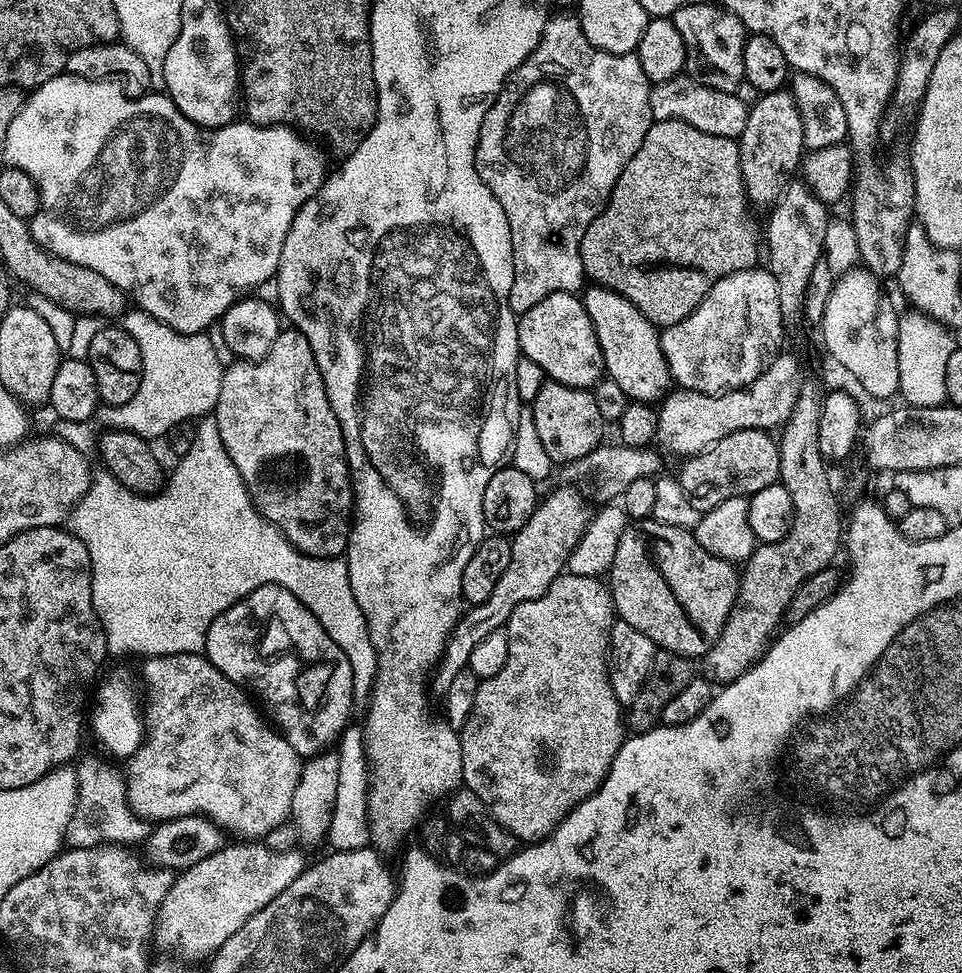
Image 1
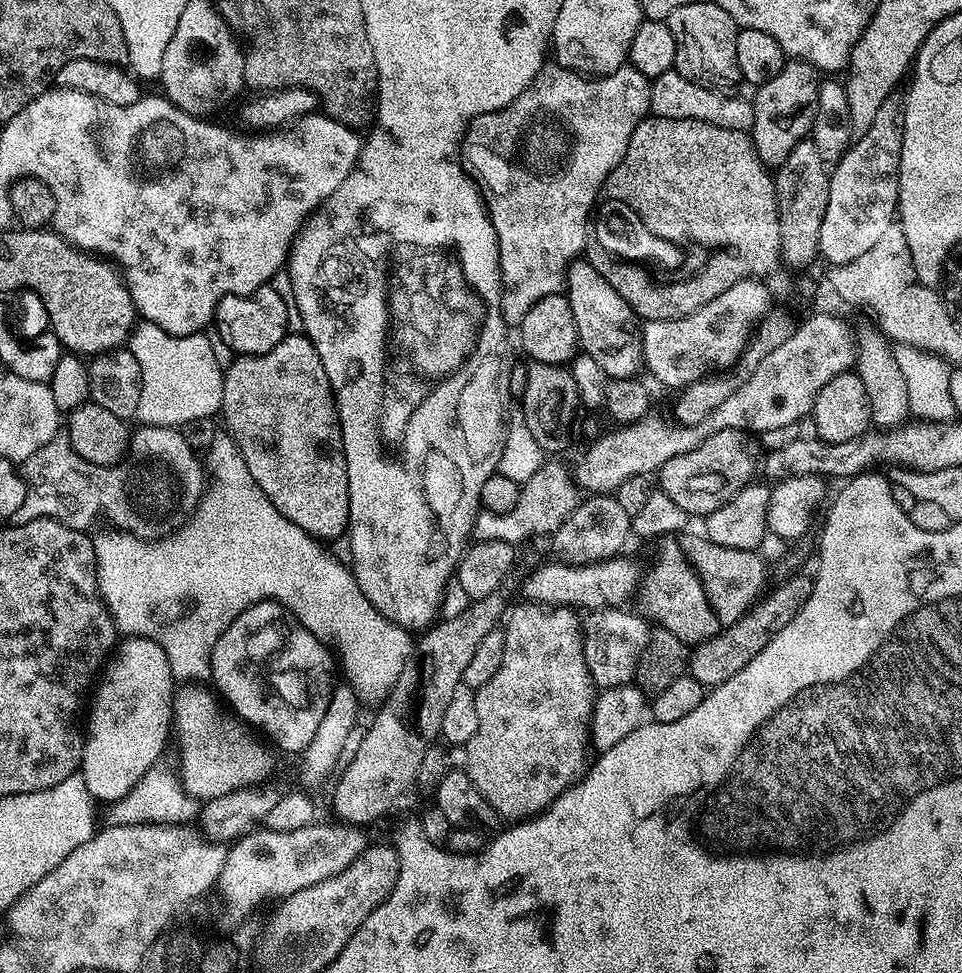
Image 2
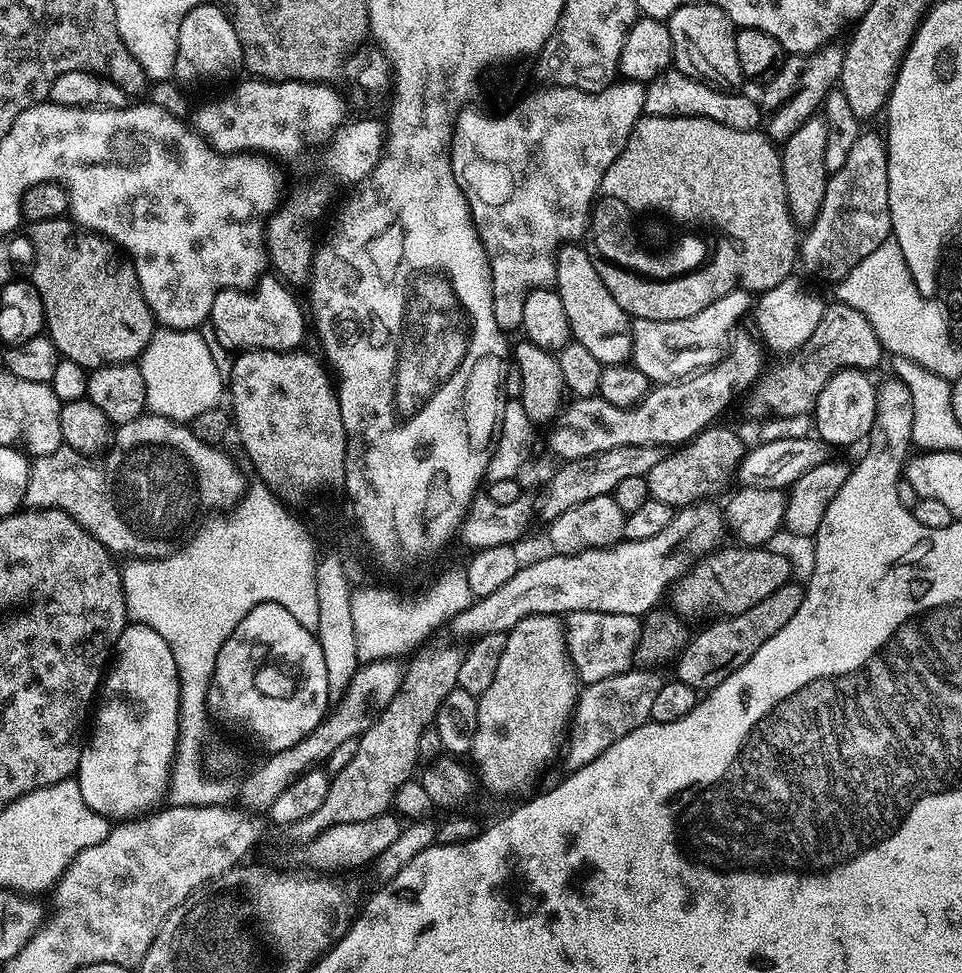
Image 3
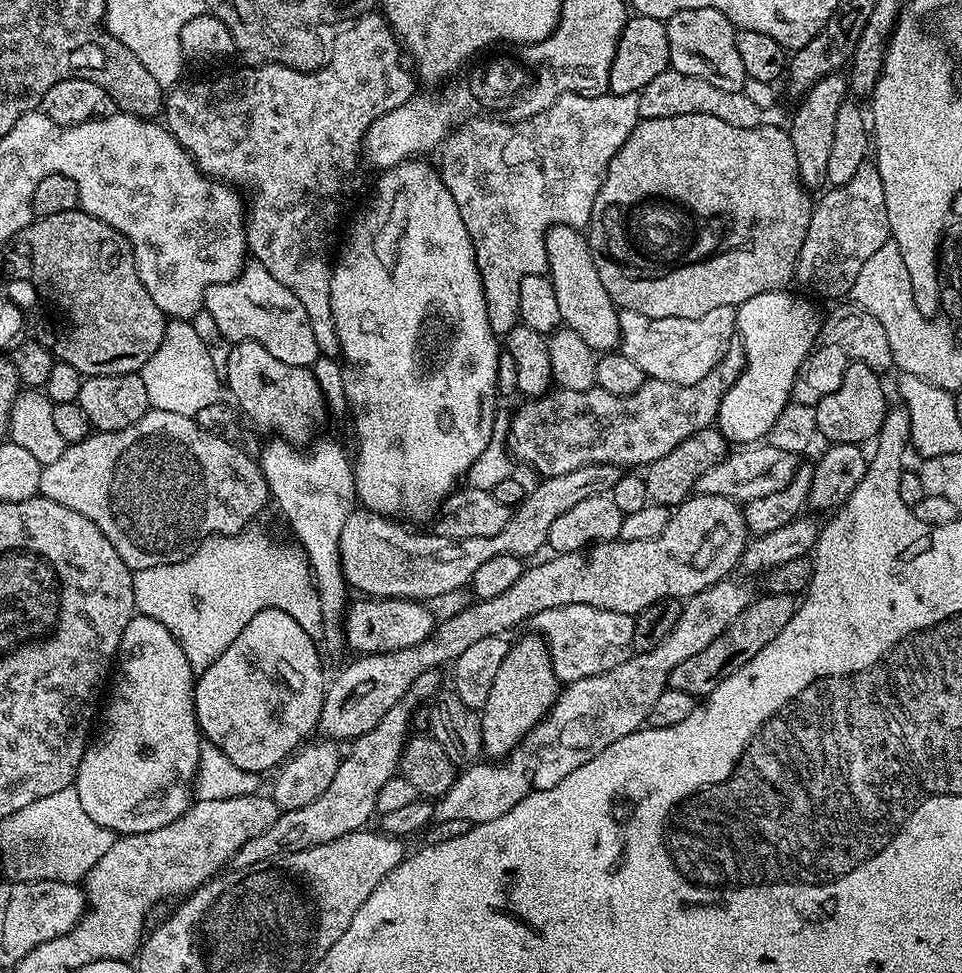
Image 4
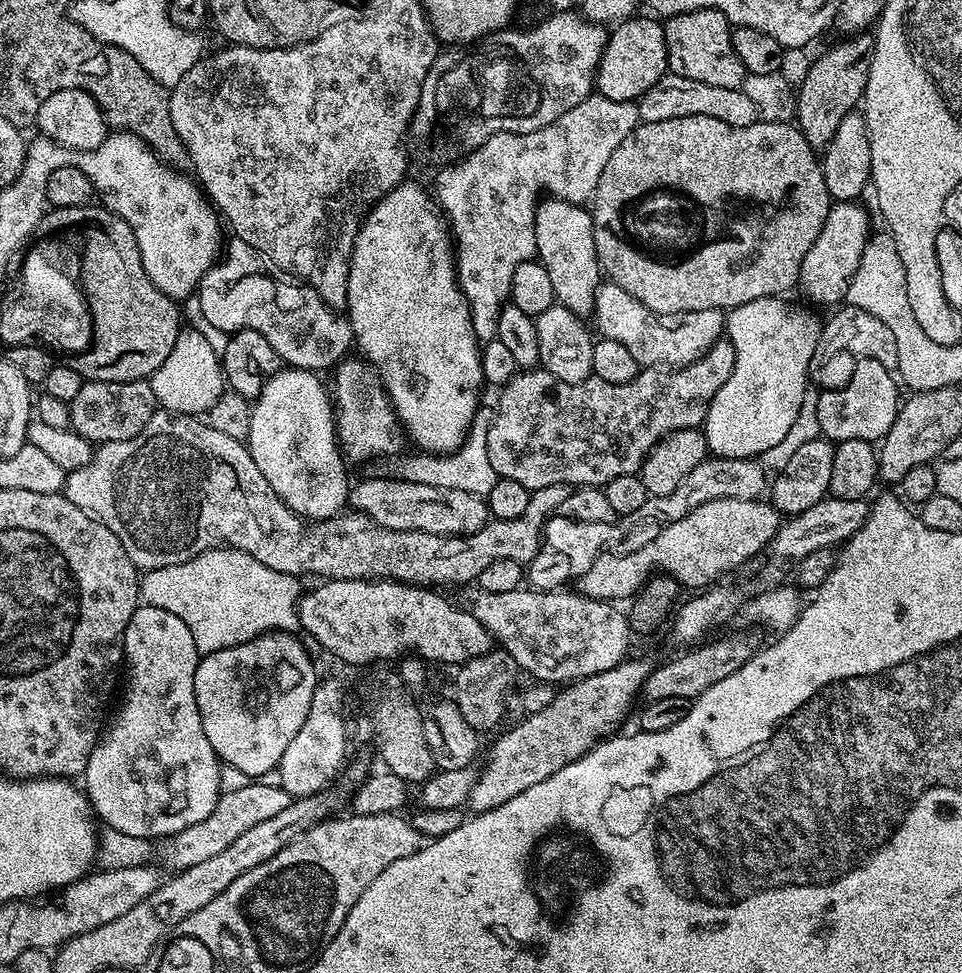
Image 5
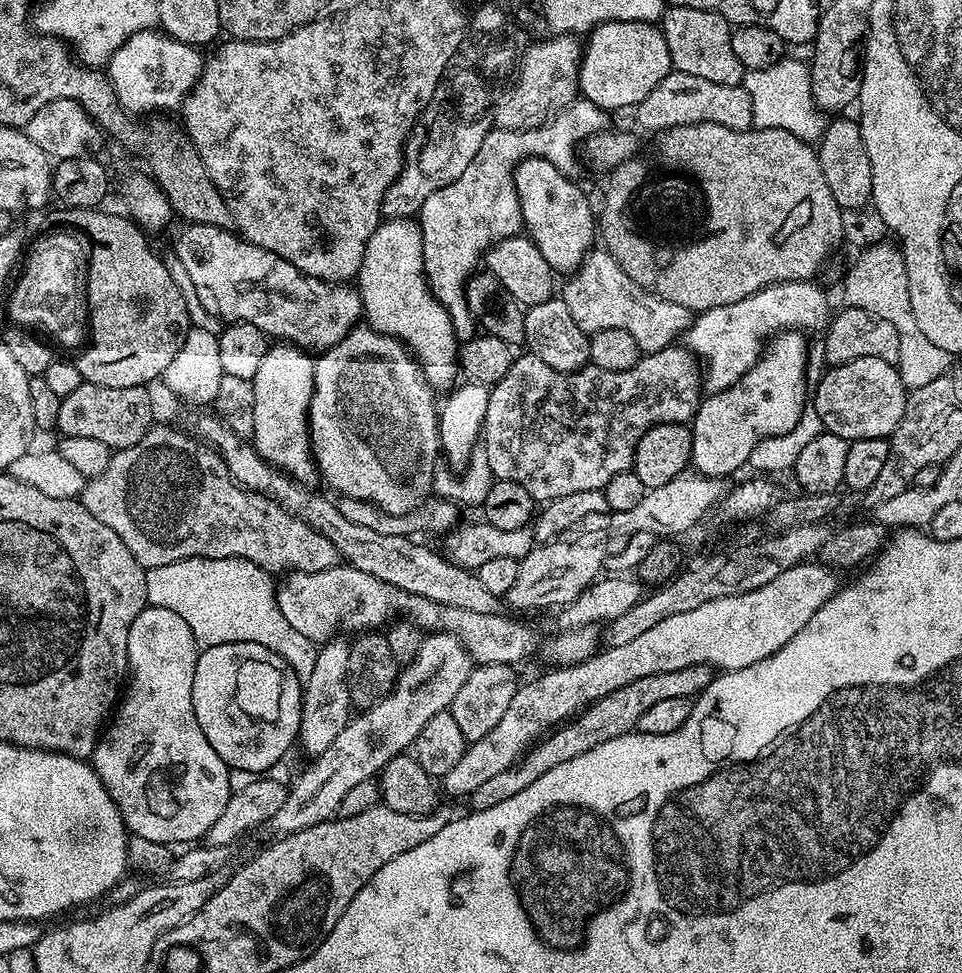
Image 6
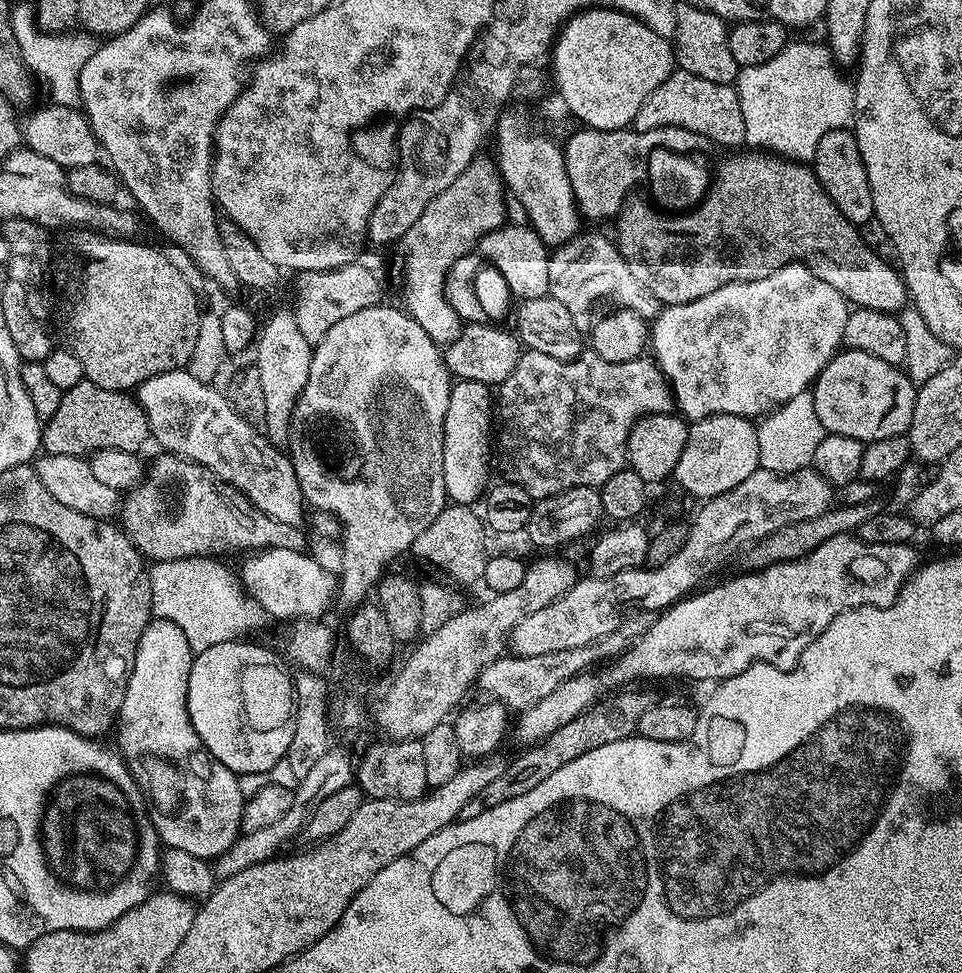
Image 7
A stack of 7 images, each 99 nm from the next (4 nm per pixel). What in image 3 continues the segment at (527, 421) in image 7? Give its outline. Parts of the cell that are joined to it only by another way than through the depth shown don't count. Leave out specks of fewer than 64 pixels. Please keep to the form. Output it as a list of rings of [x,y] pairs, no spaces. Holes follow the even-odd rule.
[[[743,330],[737,331],[733,335],[730,341],[730,347],[727,352],[725,352],[724,357],[717,362],[714,366],[704,369],[703,372],[697,372],[695,376],[689,376],[687,380],[677,380],[675,383],[670,384],[656,384],[655,387],[649,391],[648,395],[640,401],[639,404],[634,405],[632,408],[619,408],[618,406],[612,406],[610,402],[606,401],[599,394],[590,397],[582,397],[580,399],[573,399],[571,403],[567,405],[561,411],[558,419],[551,425],[550,431],[552,431],[552,448],[554,451],[560,455],[559,459],[561,461],[566,460],[577,460],[583,456],[595,456],[598,452],[605,452],[606,450],[614,450],[618,446],[640,446],[642,444],[651,444],[653,446],[679,446],[681,444],[687,444],[688,441],[693,440],[693,438],[698,435],[699,432],[703,432],[706,428],[711,428],[717,423],[716,420],[744,391],[751,389],[753,385],[757,383],[758,377],[761,375],[762,367],[760,368],[760,363],[763,362],[765,353],[762,351],[761,345],[758,343],[757,337],[753,335],[751,331],[743,332]]]

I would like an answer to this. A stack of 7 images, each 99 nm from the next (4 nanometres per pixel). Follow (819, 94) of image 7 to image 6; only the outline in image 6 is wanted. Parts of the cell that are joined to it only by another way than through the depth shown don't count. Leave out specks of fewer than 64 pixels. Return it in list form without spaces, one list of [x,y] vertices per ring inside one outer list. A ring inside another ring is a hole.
[[[779,60],[770,70],[748,72],[743,88],[750,94],[750,106],[754,106],[753,125],[758,128],[781,128],[809,142],[819,141],[826,127],[825,113],[816,105],[812,93],[812,73],[809,65],[800,60]]]

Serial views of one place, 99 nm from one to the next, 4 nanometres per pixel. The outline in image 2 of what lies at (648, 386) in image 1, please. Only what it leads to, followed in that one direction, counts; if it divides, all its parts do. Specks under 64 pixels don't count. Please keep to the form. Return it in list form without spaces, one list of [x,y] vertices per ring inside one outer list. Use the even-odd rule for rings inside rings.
[[[577,259],[568,268],[566,295],[578,330],[579,347],[583,355],[594,358],[605,374],[613,380],[635,377],[644,363],[644,333],[634,309],[590,266],[587,259]]]

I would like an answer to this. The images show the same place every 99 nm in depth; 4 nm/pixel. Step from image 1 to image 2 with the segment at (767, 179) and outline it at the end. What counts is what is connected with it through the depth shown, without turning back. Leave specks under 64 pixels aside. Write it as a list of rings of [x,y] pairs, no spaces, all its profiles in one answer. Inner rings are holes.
[[[795,58],[789,59],[778,70],[778,78],[770,78],[770,82],[759,85],[751,97],[754,106],[754,126],[750,133],[752,145],[756,147],[758,158],[765,166],[778,166],[790,158],[790,150],[798,146],[800,140],[805,139],[812,131],[812,123],[816,117],[816,103],[818,102],[818,90],[820,89],[820,80],[818,79],[817,69],[805,60]]]

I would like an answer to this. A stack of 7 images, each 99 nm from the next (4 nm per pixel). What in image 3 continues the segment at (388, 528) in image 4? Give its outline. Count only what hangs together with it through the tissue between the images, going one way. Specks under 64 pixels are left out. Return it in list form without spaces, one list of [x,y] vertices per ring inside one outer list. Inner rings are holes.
[[[651,444],[640,446],[618,446],[614,450],[598,452],[595,456],[583,456],[577,460],[563,461],[560,469],[552,476],[548,489],[544,492],[544,501],[539,501],[538,510],[546,522],[558,518],[558,514],[566,514],[570,506],[578,506],[578,502],[586,502],[586,498],[598,498],[612,494],[622,478],[635,476],[647,477],[648,471],[658,466],[662,452]]]

